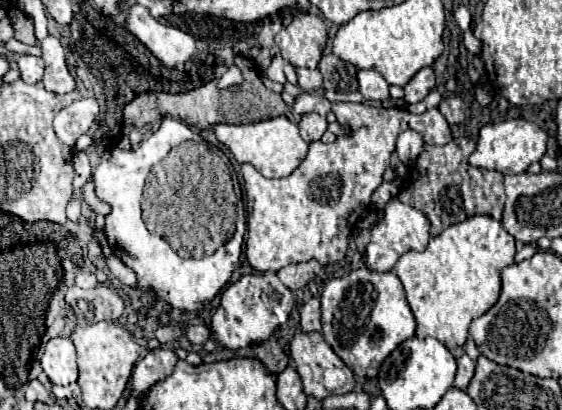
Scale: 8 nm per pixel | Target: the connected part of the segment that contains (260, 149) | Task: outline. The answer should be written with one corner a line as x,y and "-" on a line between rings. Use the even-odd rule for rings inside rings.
277,116
277,118
269,118
263,122
255,122
255,124
245,124
245,126
233,126
233,124
217,124
215,128
215,136
221,144
225,144
231,154
235,156
235,160
239,164
249,162
255,166
255,170
259,174
263,174
265,178
283,178
289,176
305,158
309,144
299,136
299,128
297,124
289,122
287,116

